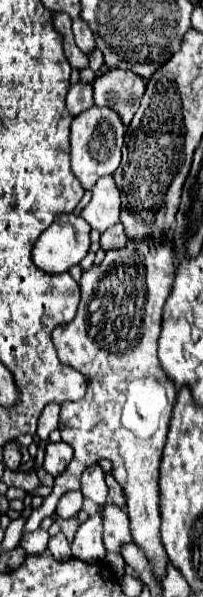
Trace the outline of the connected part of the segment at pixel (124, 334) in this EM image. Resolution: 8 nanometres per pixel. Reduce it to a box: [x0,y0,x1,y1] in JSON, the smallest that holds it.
[23,234,177,578]

